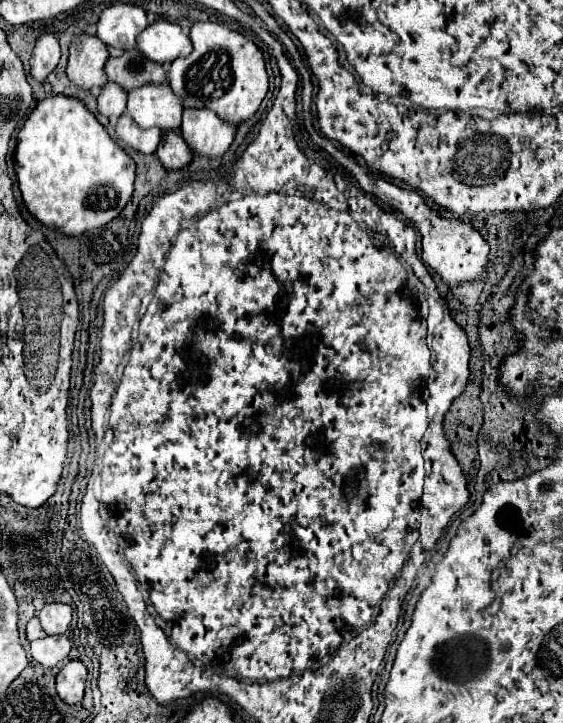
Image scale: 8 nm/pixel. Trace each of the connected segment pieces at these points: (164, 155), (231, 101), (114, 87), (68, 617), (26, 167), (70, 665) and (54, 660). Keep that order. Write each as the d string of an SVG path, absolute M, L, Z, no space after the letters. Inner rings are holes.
M177 128L177 130L169 130L163 134L159 148L157 148L157 156L167 170L177 170L191 162L193 150L189 148L181 130Z
M195 22L191 28L193 52L187 58L177 58L167 80L185 108L209 108L229 122L249 120L269 90L269 76L261 50L241 32L215 22Z
M107 82L101 88L101 94L97 96L99 112L107 118L119 118L125 112L125 104L127 104L127 92L115 82Z
M47 604L41 610L39 620L47 634L65 634L73 620L73 608L67 604Z
M49 96L41 100L19 130L19 144L15 152L15 172L19 190L27 210L45 226L69 236L105 226L129 202L135 182L133 158L111 140L103 124L87 110L87 106L73 96Z
M69 660L65 668L57 674L57 694L69 706L83 702L85 684L87 684L87 668L81 660Z
M47 636L31 642L31 656L43 668L55 668L71 652L71 642L67 636Z

